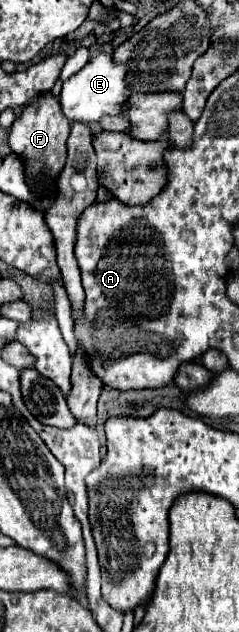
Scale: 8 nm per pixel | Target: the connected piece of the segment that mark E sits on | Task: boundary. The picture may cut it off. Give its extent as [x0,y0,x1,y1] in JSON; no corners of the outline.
[57,53,131,123]

